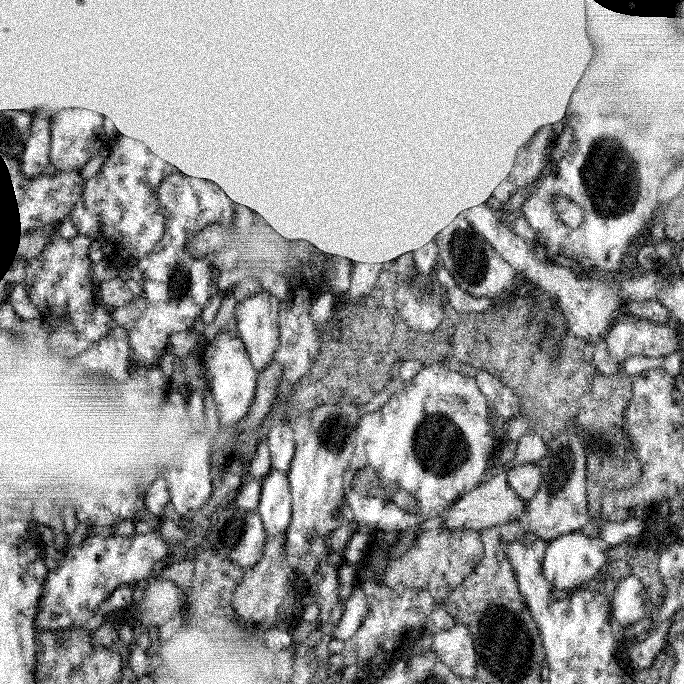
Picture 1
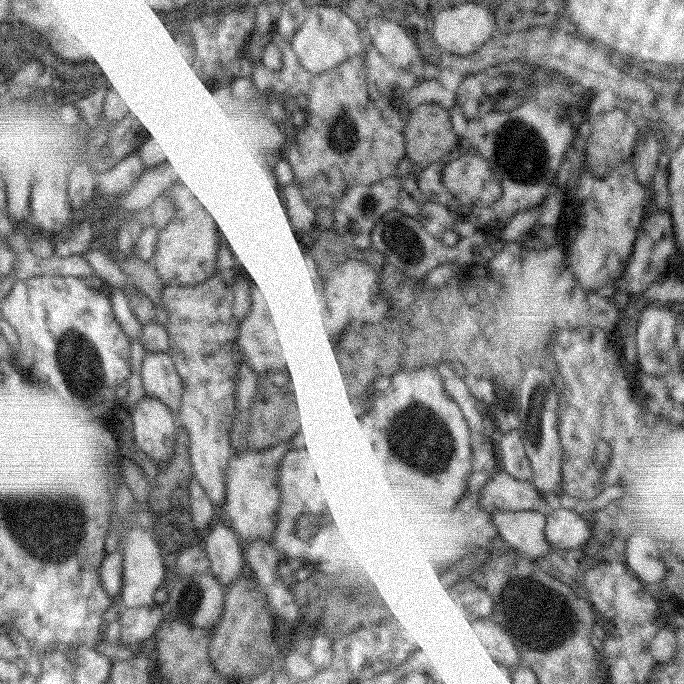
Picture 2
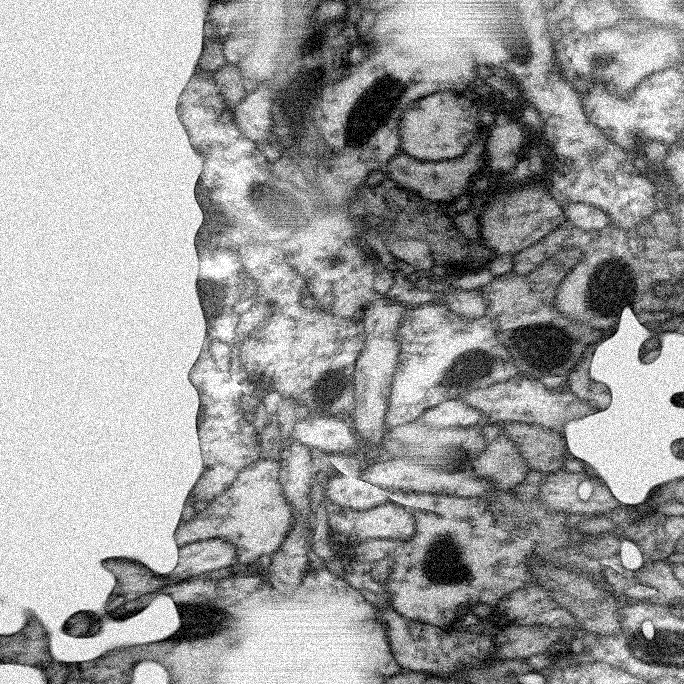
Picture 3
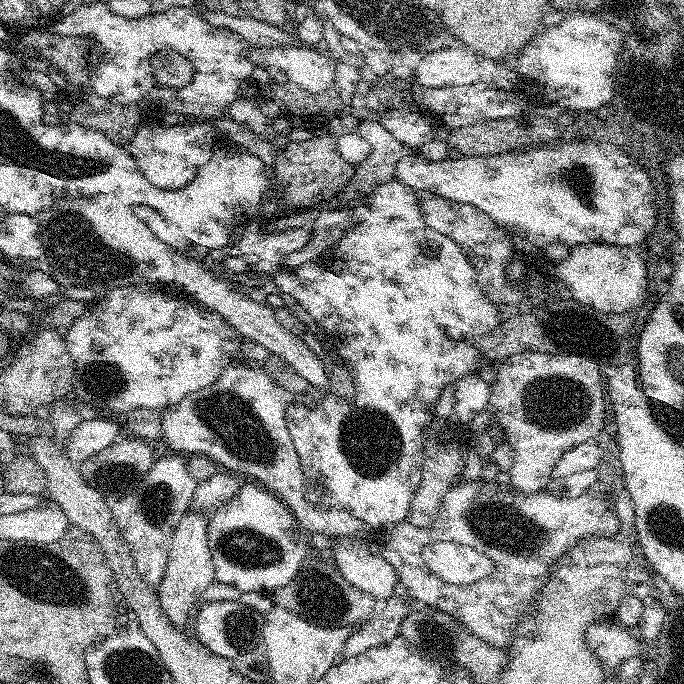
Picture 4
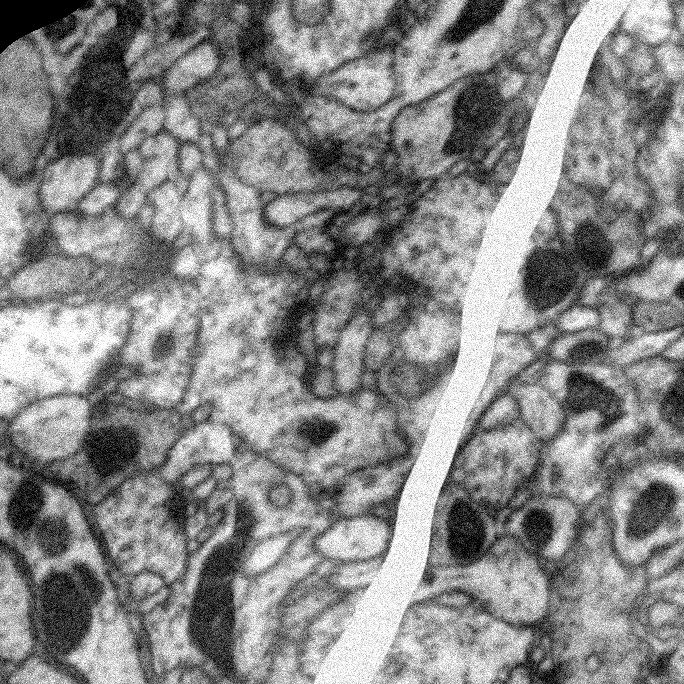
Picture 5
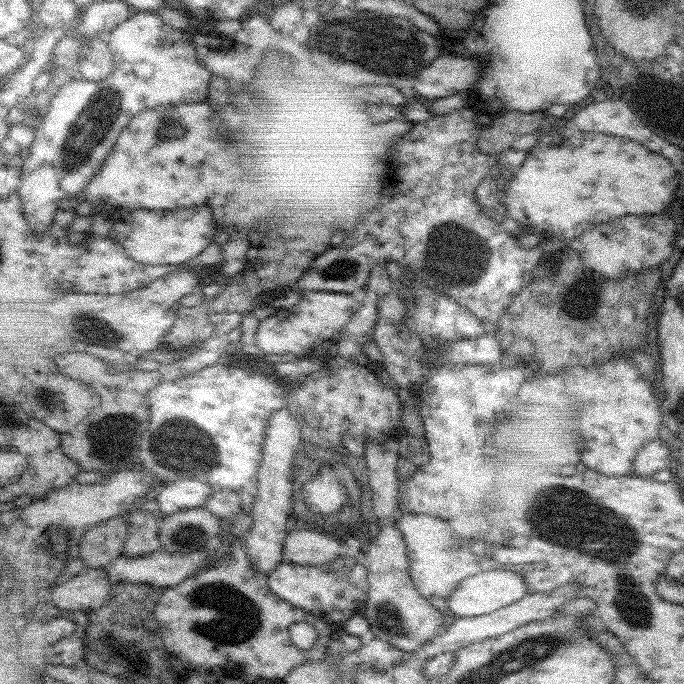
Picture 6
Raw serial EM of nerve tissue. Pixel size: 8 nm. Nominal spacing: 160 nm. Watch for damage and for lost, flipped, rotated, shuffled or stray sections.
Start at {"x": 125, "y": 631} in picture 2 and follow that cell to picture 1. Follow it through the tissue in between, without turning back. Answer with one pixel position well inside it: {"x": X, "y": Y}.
{"x": 91, "y": 572}

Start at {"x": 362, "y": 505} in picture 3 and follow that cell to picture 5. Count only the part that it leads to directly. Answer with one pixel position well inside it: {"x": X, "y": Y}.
{"x": 504, "y": 411}

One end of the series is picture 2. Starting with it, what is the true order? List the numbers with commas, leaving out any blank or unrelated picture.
2, 1, 3, 6, 5, 4

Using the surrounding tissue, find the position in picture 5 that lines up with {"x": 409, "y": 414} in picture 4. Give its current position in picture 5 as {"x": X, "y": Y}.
{"x": 261, "y": 414}

